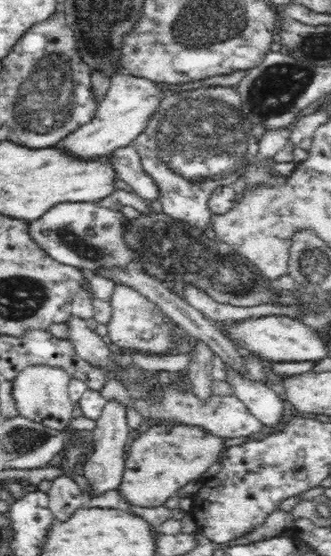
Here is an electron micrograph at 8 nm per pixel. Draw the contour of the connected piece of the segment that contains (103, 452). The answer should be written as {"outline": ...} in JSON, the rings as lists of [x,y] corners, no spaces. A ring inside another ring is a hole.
{"outline":[[[107,401],[102,414],[95,420],[96,426],[92,430],[92,452],[82,463],[82,476],[91,486],[91,494],[102,494],[107,490],[114,490],[121,485],[126,460],[124,459],[126,442],[131,428],[126,423],[126,409],[121,403]]]}

